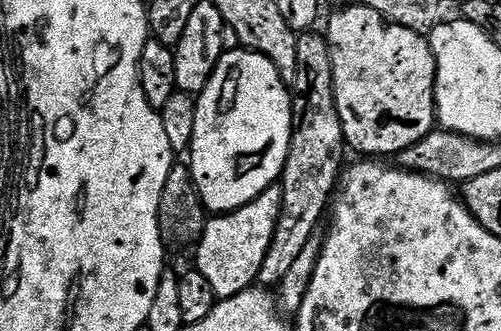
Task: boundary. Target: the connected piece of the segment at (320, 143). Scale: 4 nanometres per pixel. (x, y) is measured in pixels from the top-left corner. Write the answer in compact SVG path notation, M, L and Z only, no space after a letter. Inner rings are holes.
M320 31L302 32L297 37L295 46L297 77L291 85L293 95L293 133L289 143L289 153L285 169L281 172L279 187L281 190L281 213L277 219L277 229L267 250L267 258L263 258L263 266L257 275L257 284L266 290L276 289L283 282L284 276L291 271L291 265L303 254L303 246L318 231L317 223L326 219L331 208L331 197L339 187L339 181L346 167L345 152L347 145L343 134L343 122L339 118L339 110L335 102L335 86L333 85L333 67L331 66L331 50L329 43Z

